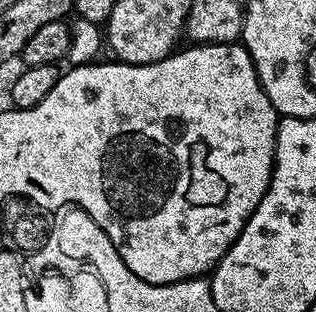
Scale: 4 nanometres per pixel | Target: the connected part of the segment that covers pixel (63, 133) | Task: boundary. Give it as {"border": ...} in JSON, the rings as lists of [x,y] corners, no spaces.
{"border":[[[240,42],[235,44],[193,44],[188,47],[185,49],[182,47],[180,50],[174,51],[167,58],[163,58],[159,62],[151,62],[150,64],[122,64],[120,62],[101,64],[102,62],[94,62],[92,64],[79,64],[70,67],[68,69],[70,72],[66,72],[65,70],[60,73],[55,86],[51,87],[51,92],[38,105],[31,106],[27,111],[29,125],[25,128],[25,176],[29,179],[26,181],[27,186],[31,190],[31,198],[34,205],[38,209],[53,208],[52,210],[60,210],[66,206],[76,206],[83,209],[91,217],[94,225],[101,228],[103,234],[107,234],[107,238],[111,238],[111,242],[115,242],[115,250],[119,250],[119,258],[123,258],[123,262],[127,262],[127,270],[131,270],[131,274],[139,274],[139,278],[143,278],[143,282],[151,282],[152,284],[174,284],[175,282],[183,282],[184,280],[196,280],[204,277],[206,274],[212,273],[217,263],[223,258],[223,254],[227,254],[227,250],[231,250],[235,238],[239,238],[243,226],[251,218],[251,214],[259,206],[263,194],[268,190],[269,179],[273,176],[273,155],[275,154],[275,142],[277,141],[277,121],[279,114],[275,110],[271,98],[267,98],[267,94],[259,82],[259,74],[255,70],[251,54],[245,49],[244,44]]]}

